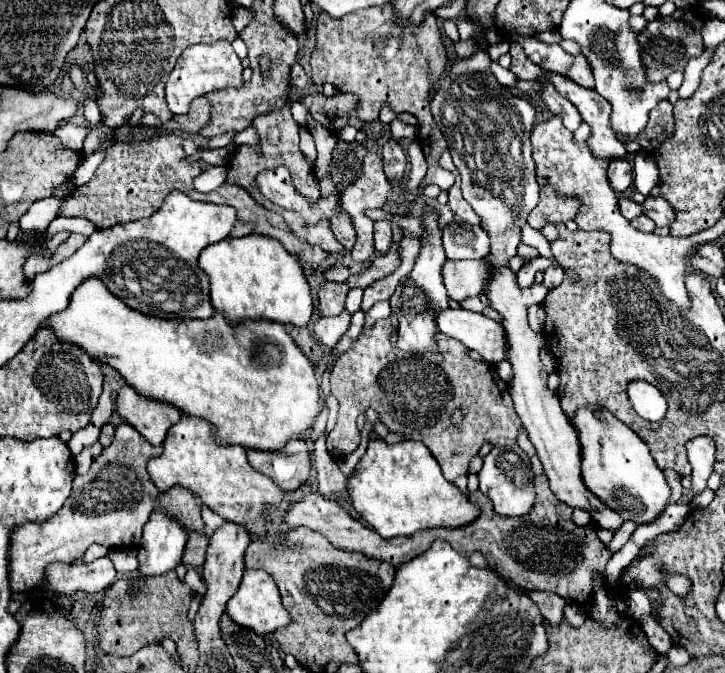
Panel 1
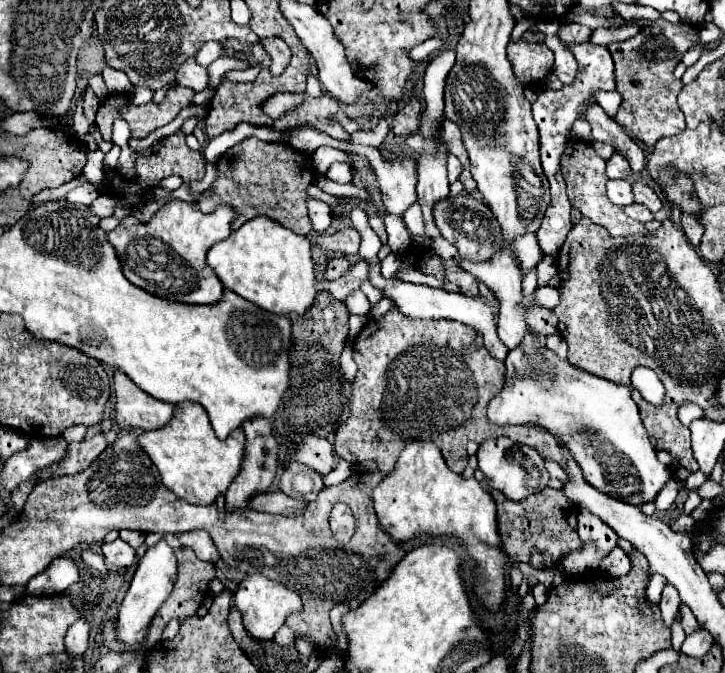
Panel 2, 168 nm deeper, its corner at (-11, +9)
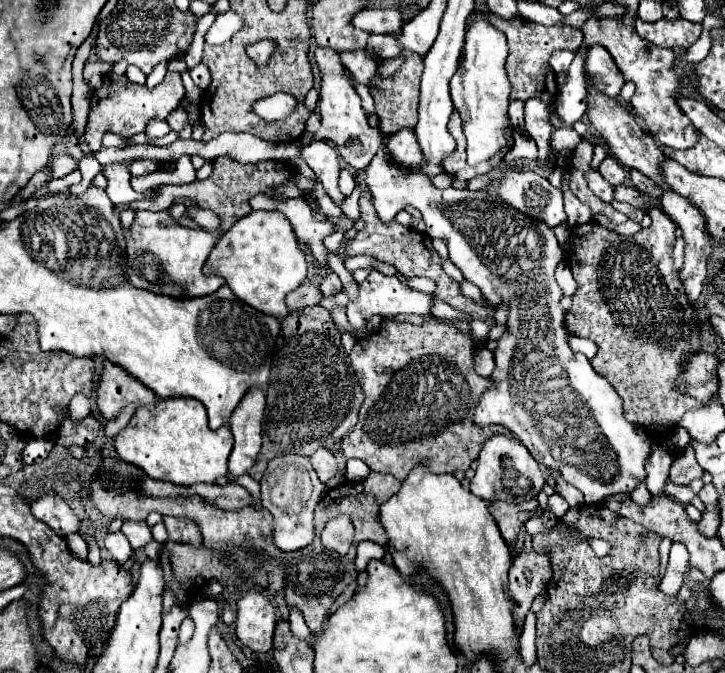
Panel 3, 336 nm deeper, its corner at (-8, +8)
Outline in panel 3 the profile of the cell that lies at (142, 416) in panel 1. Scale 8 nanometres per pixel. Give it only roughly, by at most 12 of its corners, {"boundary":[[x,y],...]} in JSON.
{"boundary":[[103,361],[97,407],[113,419],[127,403],[153,405],[155,395],[123,367]]}

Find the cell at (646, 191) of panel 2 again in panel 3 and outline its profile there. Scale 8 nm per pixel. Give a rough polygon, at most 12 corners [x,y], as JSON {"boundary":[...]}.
{"boundary":[[617,185],[617,201],[643,207],[641,193],[635,187]]}

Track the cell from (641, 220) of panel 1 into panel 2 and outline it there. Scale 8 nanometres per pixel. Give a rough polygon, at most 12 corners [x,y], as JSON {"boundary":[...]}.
{"boundary":[[634,203],[623,208],[626,215],[640,222],[654,220],[644,205]]}

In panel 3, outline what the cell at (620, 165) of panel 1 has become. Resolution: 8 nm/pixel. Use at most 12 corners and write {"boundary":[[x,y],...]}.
{"boundary":[[611,155],[597,169],[611,185],[625,181],[625,169]]}

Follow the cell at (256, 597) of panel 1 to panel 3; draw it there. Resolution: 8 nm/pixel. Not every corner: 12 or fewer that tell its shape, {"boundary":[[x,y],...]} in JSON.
{"boundary":[[257,589],[237,601],[235,635],[255,653],[273,647],[275,607]]}

